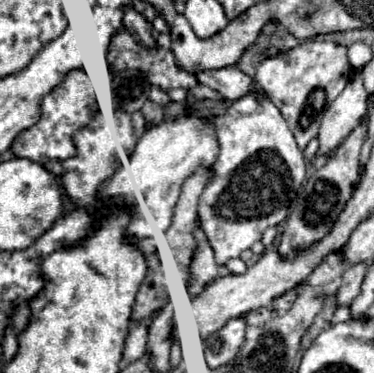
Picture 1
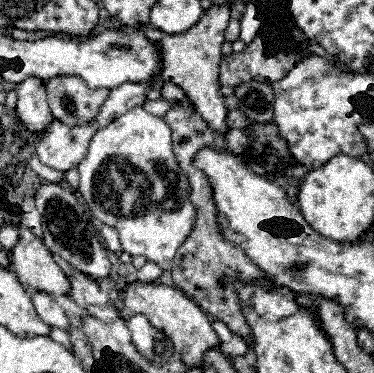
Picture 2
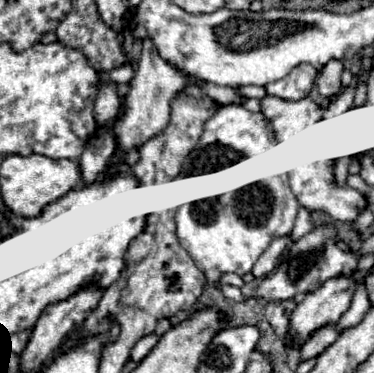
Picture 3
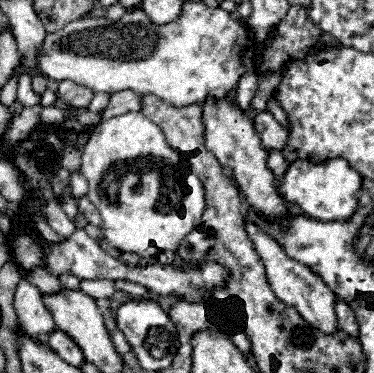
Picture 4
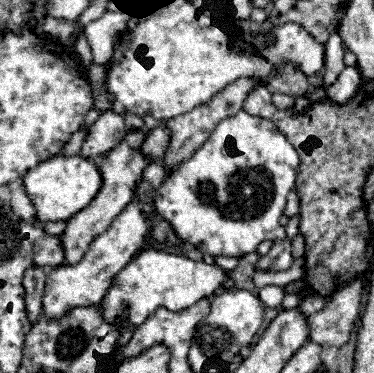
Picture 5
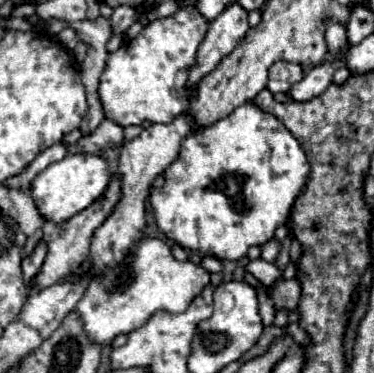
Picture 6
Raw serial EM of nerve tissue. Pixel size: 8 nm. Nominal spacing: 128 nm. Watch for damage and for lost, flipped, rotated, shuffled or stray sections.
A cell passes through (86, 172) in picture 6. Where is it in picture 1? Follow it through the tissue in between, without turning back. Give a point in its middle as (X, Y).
(19, 200)

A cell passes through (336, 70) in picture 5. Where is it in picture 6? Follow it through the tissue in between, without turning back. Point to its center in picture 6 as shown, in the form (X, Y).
(335, 32)

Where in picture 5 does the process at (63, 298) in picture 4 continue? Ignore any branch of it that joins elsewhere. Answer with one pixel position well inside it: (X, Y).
(288, 333)

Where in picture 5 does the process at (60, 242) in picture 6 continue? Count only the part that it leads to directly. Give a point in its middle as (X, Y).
(122, 170)

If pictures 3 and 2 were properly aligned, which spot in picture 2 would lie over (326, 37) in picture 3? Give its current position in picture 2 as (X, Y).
(39, 57)

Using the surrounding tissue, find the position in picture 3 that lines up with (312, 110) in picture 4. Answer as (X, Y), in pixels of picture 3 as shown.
(57, 101)

